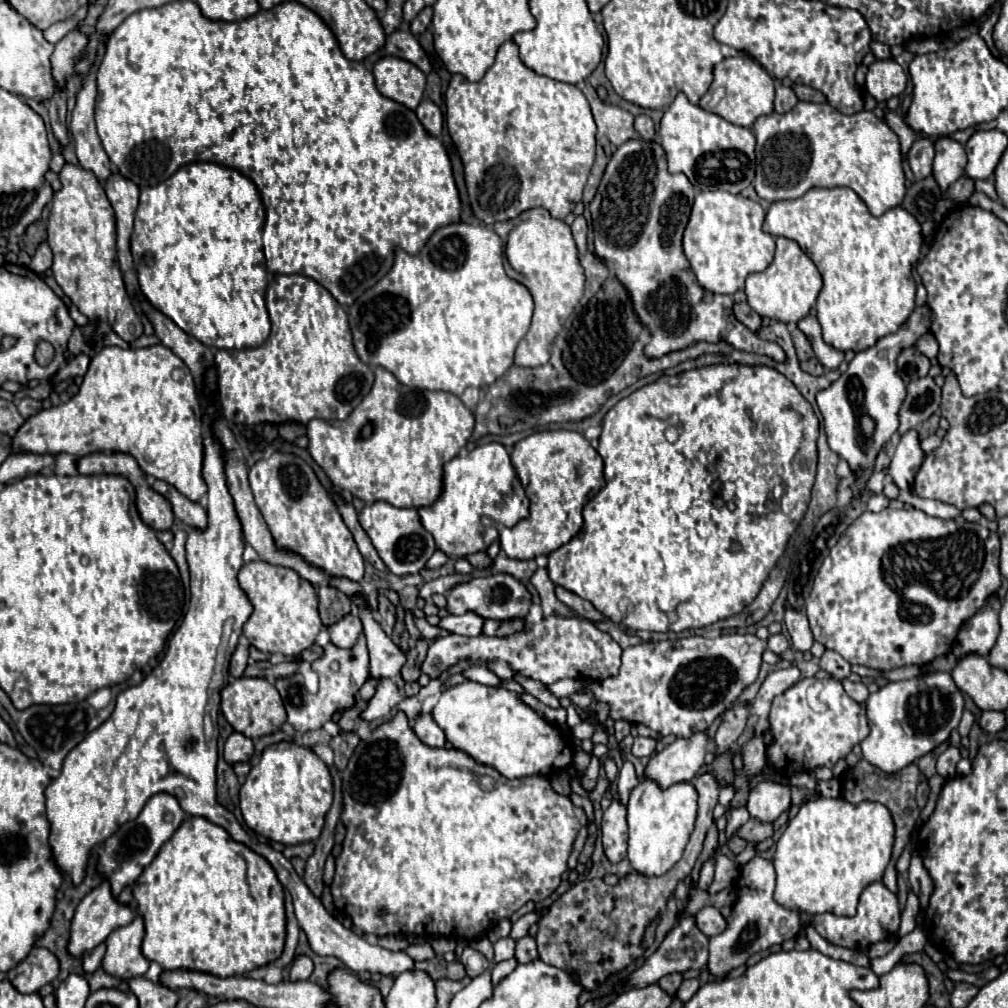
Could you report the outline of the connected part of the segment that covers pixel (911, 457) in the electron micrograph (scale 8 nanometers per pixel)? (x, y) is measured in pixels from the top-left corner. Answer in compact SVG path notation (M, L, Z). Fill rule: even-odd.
M907 430L905 434L901 434L889 466L889 474L893 482L899 486L899 490L911 488L915 472L919 470L923 458L925 458L925 452L921 450L917 430Z

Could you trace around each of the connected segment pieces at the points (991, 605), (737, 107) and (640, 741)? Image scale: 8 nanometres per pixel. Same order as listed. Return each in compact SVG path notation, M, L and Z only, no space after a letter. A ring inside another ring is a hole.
M993 594L985 602L985 606L965 622L967 626L961 626L953 646L953 654L957 658L963 658L967 652L979 652L983 656L989 654L999 636L999 608L999 598Z
M731 56L713 68L713 82L711 82L707 94L699 100L699 106L713 114L723 116L725 120L729 120L737 126L751 126L755 122L755 118L767 116L773 112L773 98L775 98L773 78L749 56ZM717 88L723 88L725 94L715 106L711 106L711 98Z
M637 736L635 738L635 744L633 744L633 754L635 756L649 756L653 750L655 750L655 744L657 740L655 738L643 738L643 736Z

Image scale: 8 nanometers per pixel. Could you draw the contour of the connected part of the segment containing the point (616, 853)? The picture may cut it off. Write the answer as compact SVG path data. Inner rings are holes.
M613 798L611 806L603 814L601 822L601 836L603 848L611 862L619 862L627 856L627 820L625 820L625 806L619 798Z

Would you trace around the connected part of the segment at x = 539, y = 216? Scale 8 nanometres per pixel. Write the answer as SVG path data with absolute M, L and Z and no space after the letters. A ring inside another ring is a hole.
M531 208L531 210L527 210L527 212L521 212L521 214L519 214L517 218L513 218L513 220L507 220L507 222L501 222L501 224L495 224L493 230L495 230L502 239L507 239L507 242L505 242L505 256L507 256L508 261L505 261L507 265L504 266L508 276L518 282L523 282L523 284L529 288L529 292L531 292L531 296L533 296L533 304L535 304L535 306L533 306L533 320L531 320L531 326L529 326L527 334L523 336L523 340L521 340L519 346L517 346L517 352L515 352L515 364L517 364L517 366L541 366L541 364L547 364L547 362L549 362L549 348L551 348L555 336L561 332L561 328L563 328L565 320L569 318L569 314L573 312L573 308L579 304L579 300L581 300L581 296L583 296L583 288L585 288L585 274L583 274L581 264L579 264L577 246L575 246L575 240L573 240L573 236L571 236L571 228L569 228L563 220L553 218L545 208Z

